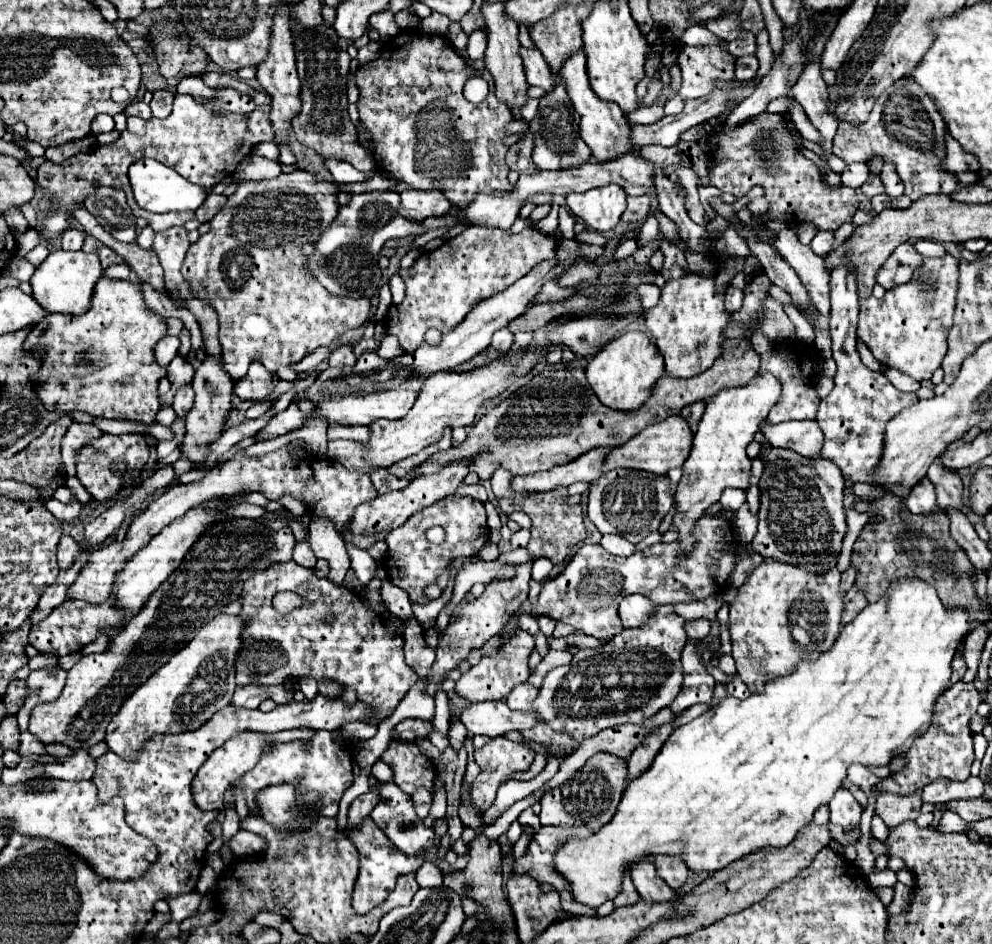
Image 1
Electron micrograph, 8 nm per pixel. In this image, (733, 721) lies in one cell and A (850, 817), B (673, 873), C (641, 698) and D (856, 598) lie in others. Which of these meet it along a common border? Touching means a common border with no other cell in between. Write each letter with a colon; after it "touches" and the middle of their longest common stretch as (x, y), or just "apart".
A: touches (833, 795)
B: touches (676, 855)
C: apart
D: touches (856, 614)

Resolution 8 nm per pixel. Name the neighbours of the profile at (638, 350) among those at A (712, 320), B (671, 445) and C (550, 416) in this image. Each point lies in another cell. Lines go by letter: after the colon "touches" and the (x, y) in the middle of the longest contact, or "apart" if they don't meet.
A: touches (656, 347)
B: apart
C: touches (616, 408)

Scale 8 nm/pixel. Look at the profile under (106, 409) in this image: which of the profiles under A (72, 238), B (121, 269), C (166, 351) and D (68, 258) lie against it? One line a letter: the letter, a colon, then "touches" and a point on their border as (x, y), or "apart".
A: apart
B: touches (115, 278)
C: touches (155, 355)
D: touches (82, 314)

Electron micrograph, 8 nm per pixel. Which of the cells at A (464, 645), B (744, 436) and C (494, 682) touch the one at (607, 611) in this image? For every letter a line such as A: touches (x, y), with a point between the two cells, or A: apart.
A: touches (505, 623)
B: touches (692, 539)
C: touches (501, 645)

